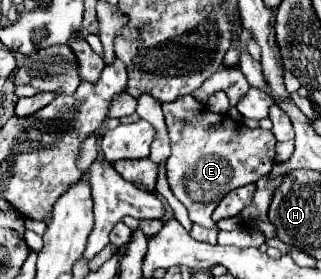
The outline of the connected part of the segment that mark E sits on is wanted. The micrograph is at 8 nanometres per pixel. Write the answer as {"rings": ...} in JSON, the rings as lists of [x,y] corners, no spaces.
{"rings":[[[181,96],[163,104],[163,114],[171,140],[171,156],[167,162],[171,192],[189,210],[191,222],[217,228],[211,214],[221,198],[227,192],[257,182],[257,178],[271,172],[277,140],[271,130],[247,128],[243,122],[235,122],[227,114],[211,112],[193,96]]]}

